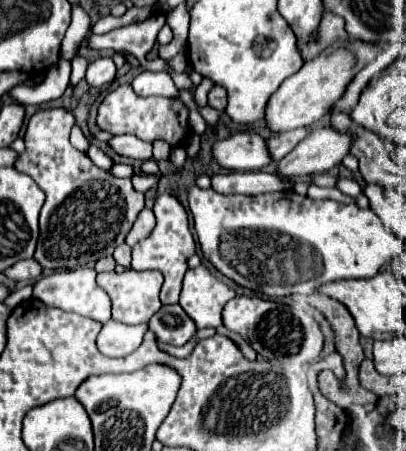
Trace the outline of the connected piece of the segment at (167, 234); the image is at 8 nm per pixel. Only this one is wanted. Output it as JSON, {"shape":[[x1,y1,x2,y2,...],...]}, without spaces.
{"shape":[[161,194,157,196,153,204,153,214,157,218,157,224,153,232,137,242,132,247,131,269,133,270,159,270,165,276,163,288,161,288,161,302,167,304,177,304,179,292,181,292,181,282,187,272,187,260,195,254,195,240,189,230,189,220,185,208,177,202,175,196,171,194]]}

